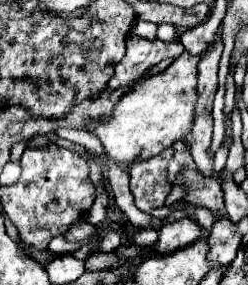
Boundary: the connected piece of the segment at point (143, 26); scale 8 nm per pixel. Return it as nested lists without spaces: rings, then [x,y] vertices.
[[[137,19],[137,21],[133,23],[133,27],[131,27],[131,33],[139,35],[139,37],[143,37],[143,39],[149,39],[149,41],[155,39],[155,31],[157,31],[157,25],[153,25],[153,23],[149,23],[149,21],[141,21],[141,19]]]

